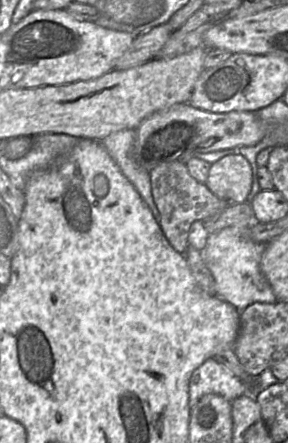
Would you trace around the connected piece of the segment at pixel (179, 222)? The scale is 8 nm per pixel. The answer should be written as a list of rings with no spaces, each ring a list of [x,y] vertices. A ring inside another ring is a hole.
[[[181,161],[163,163],[149,172],[154,202],[160,213],[159,225],[170,245],[179,253],[188,249],[188,235],[194,221],[209,219],[229,202],[215,196],[204,184],[196,181]]]

